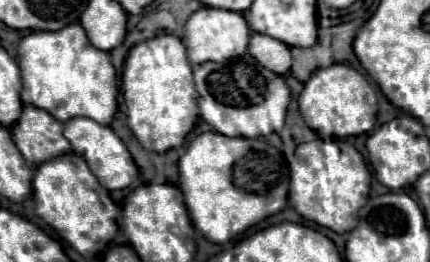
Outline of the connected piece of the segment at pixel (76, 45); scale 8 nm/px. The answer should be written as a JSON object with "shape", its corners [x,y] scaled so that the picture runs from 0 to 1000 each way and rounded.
{"shape":[[[172,88],[140,118],[84,118],[60,134],[42,172],[42,248],[51,279],[51,393],[107,416],[135,462],[158,462],[167,447],[205,447],[233,477],[256,477],[274,408],[274,309],[270,263],[256,233],[256,202],[219,187],[200,141],[191,95]]]}

